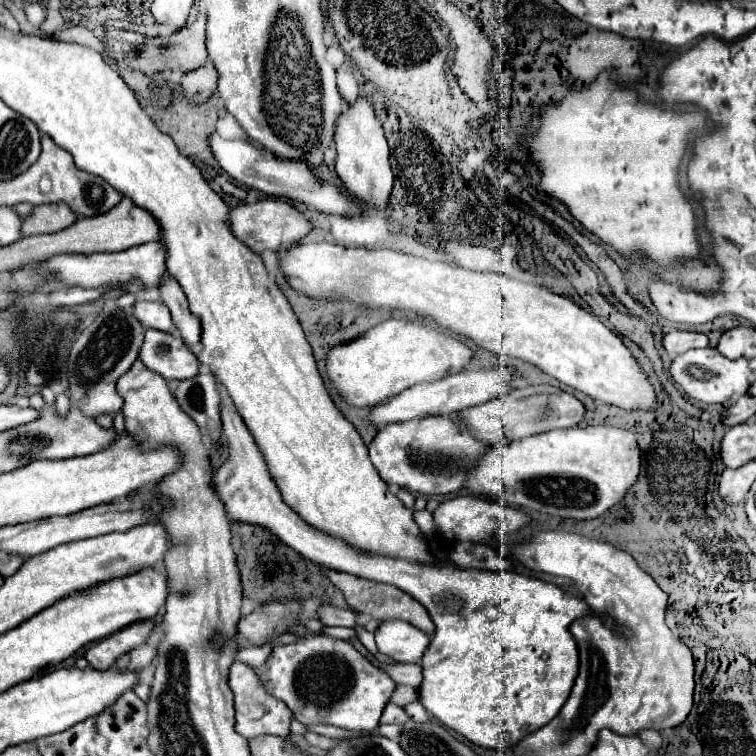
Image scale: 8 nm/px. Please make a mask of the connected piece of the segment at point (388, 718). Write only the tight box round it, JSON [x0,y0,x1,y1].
[381,704,409,724]

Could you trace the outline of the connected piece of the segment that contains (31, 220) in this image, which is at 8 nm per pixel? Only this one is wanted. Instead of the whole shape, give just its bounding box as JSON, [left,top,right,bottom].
[23,204,77,236]

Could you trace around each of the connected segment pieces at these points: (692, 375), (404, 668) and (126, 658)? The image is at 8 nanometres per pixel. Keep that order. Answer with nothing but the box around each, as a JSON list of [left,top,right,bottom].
[[669,348,753,404],[383,664,423,688],[115,644,157,670]]

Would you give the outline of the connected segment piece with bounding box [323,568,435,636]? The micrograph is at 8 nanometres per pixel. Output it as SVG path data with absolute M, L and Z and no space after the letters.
M325 570L323 572L327 574L327 578L345 594L345 600L347 604L357 610L357 612L365 612L365 614L371 614L375 616L377 620L405 620L413 626L417 626L419 630L427 632L429 636L433 636L435 632L435 624L429 616L429 612L425 610L423 604L419 604L415 598L411 598L409 594L401 592L399 588L395 586L389 586L389 584L379 584L379 582L373 582L373 580L365 580L365 578L357 578L353 574L345 574L345 572L337 572L337 570Z

